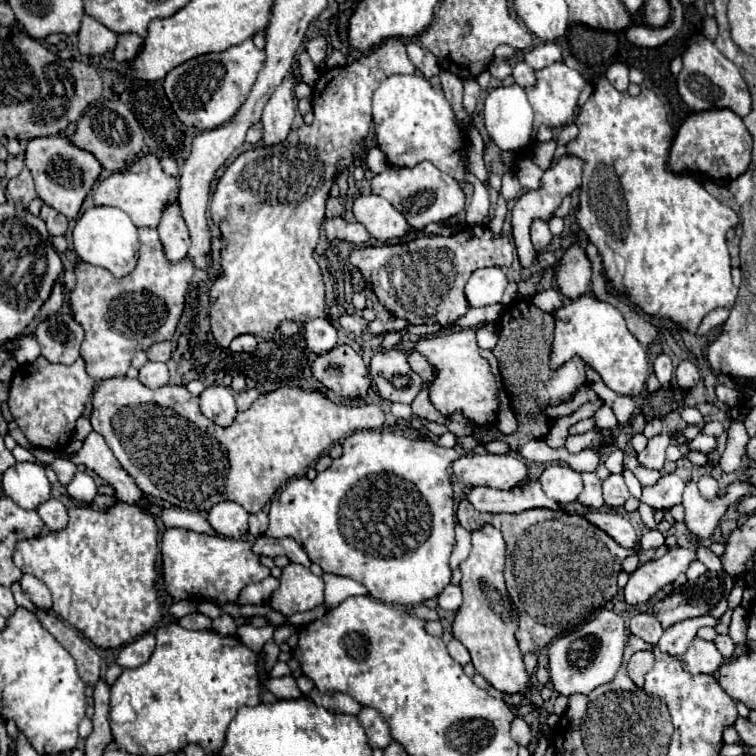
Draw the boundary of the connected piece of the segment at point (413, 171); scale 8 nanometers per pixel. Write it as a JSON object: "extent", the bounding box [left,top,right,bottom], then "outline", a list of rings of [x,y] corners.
{"extent":[371,162,465,232],"outline":[[[421,162],[415,168],[393,168],[387,166],[385,172],[375,174],[371,180],[371,190],[377,196],[387,198],[409,222],[409,226],[417,232],[423,232],[423,228],[431,222],[443,224],[455,216],[459,216],[465,208],[465,192],[461,188],[461,184],[441,172],[439,168],[435,168],[429,162]]]}

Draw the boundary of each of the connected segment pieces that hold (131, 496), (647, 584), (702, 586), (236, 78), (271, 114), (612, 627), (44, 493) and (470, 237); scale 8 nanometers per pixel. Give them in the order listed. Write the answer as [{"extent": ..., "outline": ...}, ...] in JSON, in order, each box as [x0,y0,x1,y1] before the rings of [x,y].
[{"extent":[69,432,147,504],"outline":[[[91,432],[85,442],[83,448],[75,454],[69,456],[69,460],[73,464],[85,464],[87,468],[93,468],[93,472],[97,476],[101,476],[113,490],[115,490],[115,498],[119,502],[127,502],[127,504],[137,504],[137,500],[147,498],[141,488],[137,488],[133,476],[129,476],[121,464],[117,462],[117,458],[113,456],[113,452],[107,448],[105,440],[101,434]]]},{"extent":[623,548,695,606],"outline":[[[675,548],[657,560],[647,560],[629,576],[629,582],[623,590],[625,602],[633,606],[649,602],[653,594],[657,594],[679,574],[683,574],[693,560],[695,552],[691,548]]]},{"extent":[655,570,733,628],"outline":[[[721,570],[721,572],[707,572],[707,574],[699,576],[695,582],[683,584],[681,588],[673,590],[673,594],[669,594],[665,600],[657,602],[655,604],[657,620],[661,622],[663,628],[669,628],[675,622],[681,622],[685,618],[695,618],[695,616],[705,616],[705,614],[711,614],[711,616],[719,618],[729,608],[727,602],[729,602],[731,590],[733,590],[733,576],[731,574],[727,574],[725,570]]]},{"extent":[163,38,265,130],"outline":[[[249,38],[243,44],[231,46],[223,52],[203,54],[179,64],[165,76],[163,84],[171,108],[185,126],[213,130],[221,124],[227,124],[241,108],[247,94],[251,92],[257,72],[263,68],[263,60],[265,60],[263,50],[255,48],[253,40]]]},{"extent":[263,72,295,144],"outline":[[[287,72],[281,86],[273,92],[269,102],[263,110],[263,144],[277,144],[283,142],[291,130],[291,122],[295,116],[295,76]]]},{"extent":[549,610,625,694],"outline":[[[599,610],[591,620],[581,624],[575,632],[557,638],[549,646],[549,676],[553,688],[563,694],[591,694],[597,686],[615,678],[625,648],[625,624],[613,610]]]},{"extent":[3,462,51,510],"outline":[[[17,462],[3,474],[5,494],[25,510],[37,510],[39,504],[51,498],[51,484],[39,464]]]},{"extent":[349,226,515,324],"outline":[[[467,226],[461,232],[453,234],[453,236],[419,236],[411,242],[403,242],[403,244],[389,244],[389,246],[365,246],[359,250],[353,250],[349,256],[349,262],[363,274],[363,278],[367,280],[367,284],[371,286],[371,290],[375,292],[377,300],[397,318],[407,318],[413,324],[449,324],[455,322],[457,318],[461,318],[467,310],[469,304],[465,300],[465,292],[463,286],[469,280],[469,276],[477,270],[477,268],[485,268],[485,266],[499,266],[505,264],[509,266],[513,262],[515,256],[515,246],[501,238],[493,238],[491,230],[487,226]]]}]

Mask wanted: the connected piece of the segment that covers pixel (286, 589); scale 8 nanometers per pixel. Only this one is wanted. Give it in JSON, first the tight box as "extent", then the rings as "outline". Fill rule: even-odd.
{"extent":[271,564,323,616],"outline":[[[289,564],[279,578],[281,586],[271,596],[271,608],[285,616],[313,610],[323,604],[323,578],[301,564]]]}

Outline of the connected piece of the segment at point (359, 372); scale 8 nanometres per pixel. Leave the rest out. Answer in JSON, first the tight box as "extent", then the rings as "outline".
{"extent":[313,344,371,400],"outline":[[[341,344],[333,350],[319,354],[313,362],[313,376],[335,394],[355,400],[367,398],[371,378],[359,352]]]}

